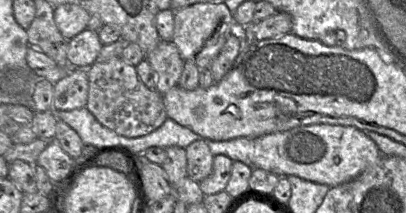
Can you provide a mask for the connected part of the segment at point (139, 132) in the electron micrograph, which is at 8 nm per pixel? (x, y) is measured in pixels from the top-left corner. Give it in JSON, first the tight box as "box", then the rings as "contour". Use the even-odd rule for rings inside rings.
{"box":[86,58,167,138],"contour":[[[121,58],[95,62],[87,69],[89,80],[86,108],[96,120],[126,138],[143,137],[158,129],[167,119],[163,95],[147,88],[139,79],[136,68]]]}

